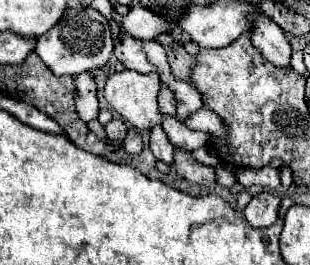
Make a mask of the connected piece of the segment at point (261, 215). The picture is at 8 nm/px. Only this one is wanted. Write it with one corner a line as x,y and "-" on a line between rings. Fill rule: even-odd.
271,192
255,194
245,208
245,218
253,228
267,228
277,222
281,198

